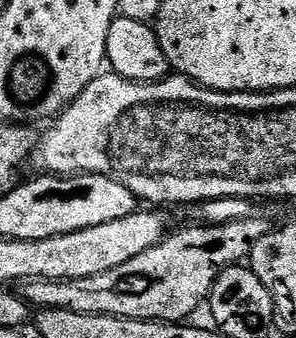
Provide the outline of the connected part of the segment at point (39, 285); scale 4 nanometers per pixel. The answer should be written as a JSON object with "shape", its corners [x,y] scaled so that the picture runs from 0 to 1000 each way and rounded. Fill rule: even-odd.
{"shape":[[[848,633],[780,663],[628,675],[618,686],[564,695],[520,734],[459,751],[419,787],[392,787],[351,811],[267,828],[166,828],[139,817],[81,828],[54,861],[118,914],[199,911],[257,929],[402,935],[422,947],[530,947],[615,953],[669,908],[699,896],[716,846],[753,793],[801,784],[845,754],[851,728],[919,683],[885,639]]]}

